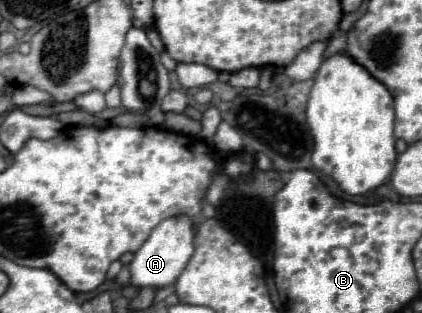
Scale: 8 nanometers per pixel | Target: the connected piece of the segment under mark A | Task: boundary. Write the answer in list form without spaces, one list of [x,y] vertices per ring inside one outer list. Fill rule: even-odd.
[[[186,214],[182,216],[170,216],[162,220],[148,236],[148,240],[138,248],[134,254],[134,260],[130,262],[130,282],[134,286],[152,286],[152,288],[164,288],[170,286],[182,272],[182,268],[188,264],[190,256],[194,254],[194,220]]]

